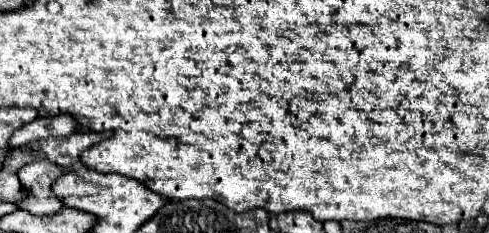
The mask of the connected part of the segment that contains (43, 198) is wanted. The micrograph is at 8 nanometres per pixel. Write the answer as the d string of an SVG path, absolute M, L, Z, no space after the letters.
M33 160L29 164L25 164L17 176L21 180L21 188L29 194L27 198L23 198L17 206L21 210L27 210L31 214L55 214L63 208L63 202L59 202L59 198L53 194L51 184L53 180L59 178L59 168L57 164L49 162L49 160Z

